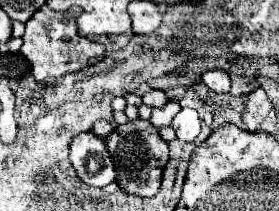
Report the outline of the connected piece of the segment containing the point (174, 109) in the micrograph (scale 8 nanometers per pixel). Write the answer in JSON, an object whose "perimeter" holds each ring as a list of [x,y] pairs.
{"perimeter":[[[169,101],[163,109],[153,109],[153,115],[151,115],[151,123],[155,127],[167,127],[173,123],[175,115],[181,111],[179,103],[177,101]]]}

